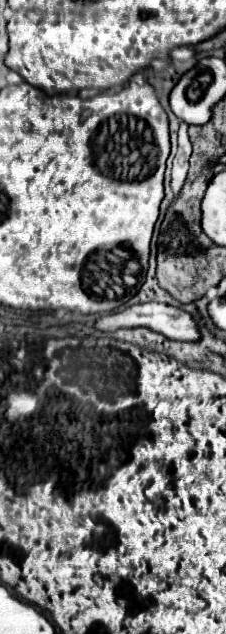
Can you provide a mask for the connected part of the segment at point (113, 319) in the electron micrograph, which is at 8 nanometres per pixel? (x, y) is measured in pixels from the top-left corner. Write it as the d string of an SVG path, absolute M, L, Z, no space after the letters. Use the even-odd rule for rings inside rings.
M143 303L143 305L127 307L119 313L101 315L93 323L93 327L105 333L117 331L121 327L149 327L177 341L199 341L201 339L199 323L193 319L191 313L181 311L177 307L163 305L163 303Z

